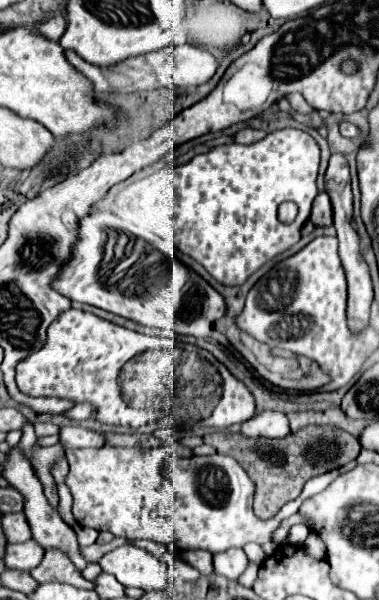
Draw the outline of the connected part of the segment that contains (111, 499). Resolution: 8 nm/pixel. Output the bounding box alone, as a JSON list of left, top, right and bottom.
[66,445,356,581]

